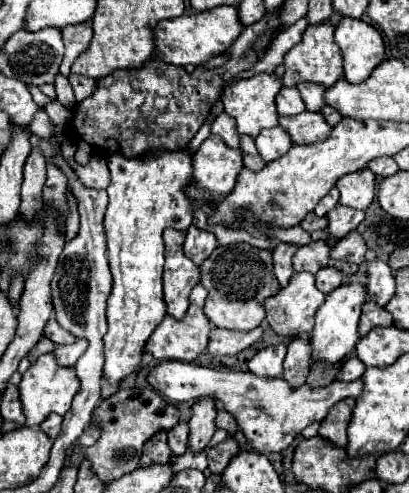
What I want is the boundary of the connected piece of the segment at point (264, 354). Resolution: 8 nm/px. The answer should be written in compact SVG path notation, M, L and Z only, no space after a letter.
M277 344L259 350L249 362L249 372L263 378L279 378L283 372L285 348L287 348L285 344Z

